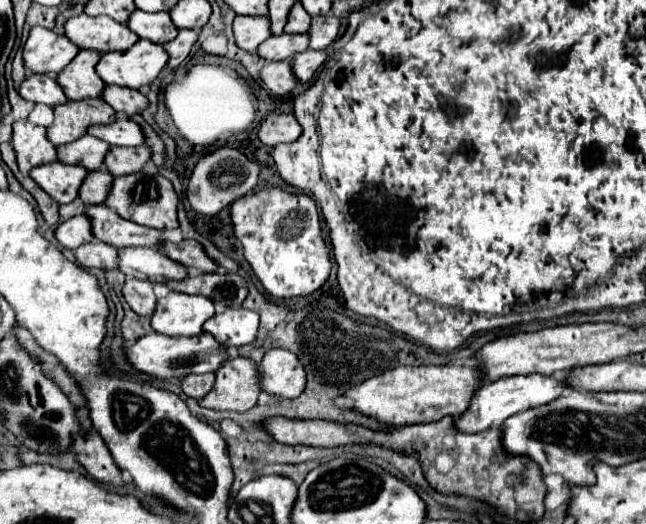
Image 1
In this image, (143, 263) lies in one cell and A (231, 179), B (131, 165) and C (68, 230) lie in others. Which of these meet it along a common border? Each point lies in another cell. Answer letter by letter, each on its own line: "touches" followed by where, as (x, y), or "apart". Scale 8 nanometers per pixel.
A: apart
B: apart
C: apart

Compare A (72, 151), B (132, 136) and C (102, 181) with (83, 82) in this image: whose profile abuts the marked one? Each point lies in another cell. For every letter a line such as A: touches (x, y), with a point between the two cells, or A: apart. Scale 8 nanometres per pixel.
A: apart
B: apart
C: apart

